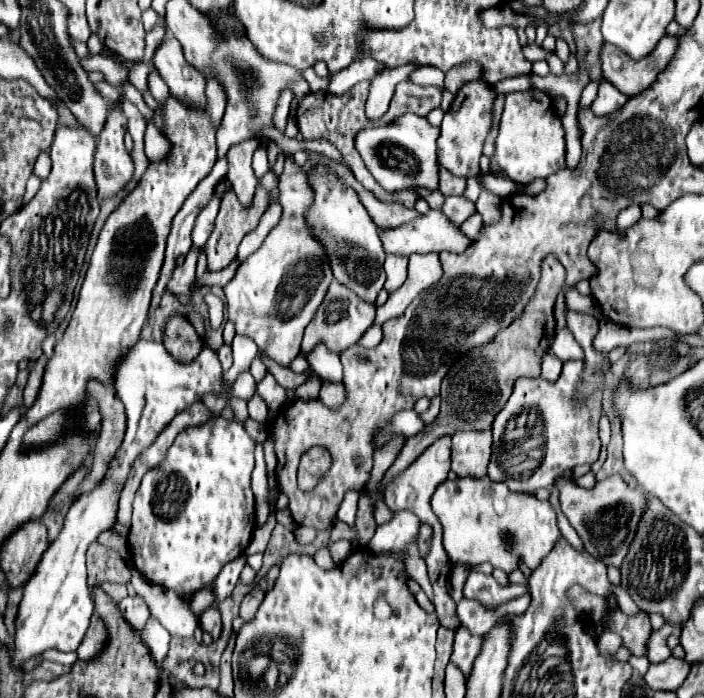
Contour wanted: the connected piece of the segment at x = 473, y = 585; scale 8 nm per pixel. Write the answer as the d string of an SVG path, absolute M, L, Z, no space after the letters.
M474 570L470 572L470 576L466 580L466 586L464 586L464 596L466 598L476 598L476 600L480 600L482 604L488 604L488 606L508 602L512 598L518 598L524 592L526 592L526 588L520 586L520 584L504 588L492 576L482 574L482 572L474 572Z

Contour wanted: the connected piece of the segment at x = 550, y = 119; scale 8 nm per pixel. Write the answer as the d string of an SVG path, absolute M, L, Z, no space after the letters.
M536 88L508 94L490 172L502 170L514 182L530 184L536 178L548 178L562 166L566 166L566 140L552 98Z

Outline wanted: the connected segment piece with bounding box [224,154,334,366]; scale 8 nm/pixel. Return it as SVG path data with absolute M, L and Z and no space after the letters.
M286 154L278 190L278 200L284 208L280 222L270 230L264 244L238 266L236 276L224 286L224 292L228 300L228 318L234 322L236 334L252 338L260 352L280 366L290 366L300 352L304 328L322 304L334 276L324 246L316 240L308 222L304 222L306 210L312 208L312 188L308 188L308 182L290 160L290 154Z

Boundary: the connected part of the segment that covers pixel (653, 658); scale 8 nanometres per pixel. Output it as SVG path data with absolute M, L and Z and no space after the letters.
M664 624L658 632L652 634L652 640L648 644L648 654L646 654L650 658L650 662L662 662L672 654L670 648L666 646L666 636L674 634L674 632L678 632L676 624Z

